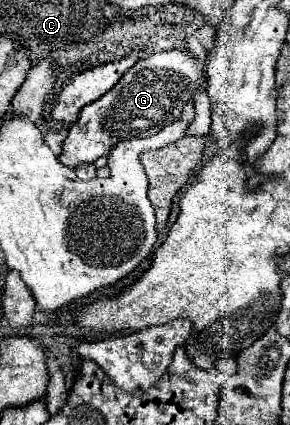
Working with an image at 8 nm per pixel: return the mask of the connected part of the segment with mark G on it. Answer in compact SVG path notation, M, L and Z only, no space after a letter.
M172 49L140 59L106 95L80 111L76 125L64 139L60 161L68 167L76 167L78 163L94 163L94 159L106 155L116 141L152 137L162 127L180 119L182 107L194 99L194 93L198 87L204 87L206 81L206 63L200 63L200 59L190 51Z

